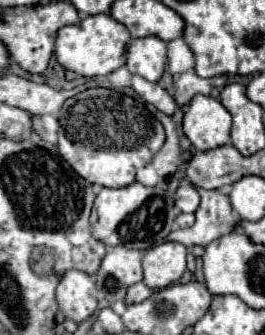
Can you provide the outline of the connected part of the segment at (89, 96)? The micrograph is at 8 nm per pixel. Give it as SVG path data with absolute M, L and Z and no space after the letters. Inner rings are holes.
M95 87L87 89L83 93L77 93L75 97L67 99L61 109L61 133L59 133L59 155L89 183L99 183L103 187L127 187L135 181L135 171L139 167L145 167L151 157L161 149L165 141L163 125L145 109L143 103L139 103L133 97L127 97L123 93Z

